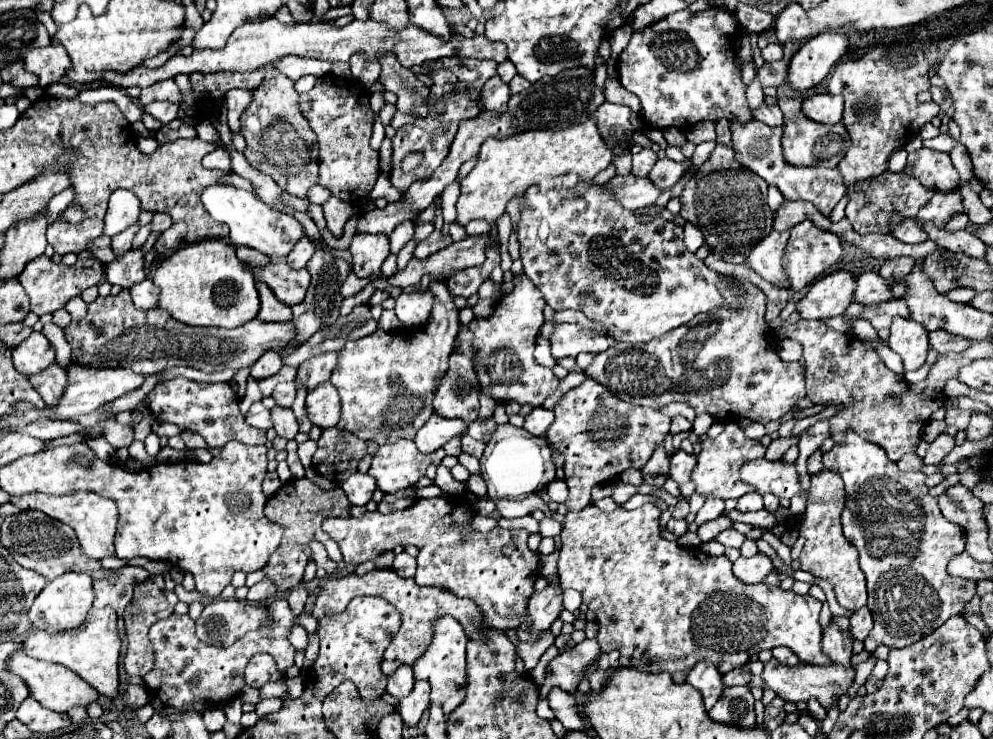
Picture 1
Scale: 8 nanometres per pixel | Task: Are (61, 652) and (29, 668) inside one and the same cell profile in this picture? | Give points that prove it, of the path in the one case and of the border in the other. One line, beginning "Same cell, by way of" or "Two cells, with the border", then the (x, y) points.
Two cells, with the border (23, 648), (25, 653), (33, 657), (33, 659), (58, 663), (74, 671), (83, 681), (86, 681), (100, 694)

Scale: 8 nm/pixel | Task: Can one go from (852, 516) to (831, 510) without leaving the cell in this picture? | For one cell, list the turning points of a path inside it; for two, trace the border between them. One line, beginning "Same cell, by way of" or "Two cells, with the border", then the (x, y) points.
Two cells, with the border (824, 467), (838, 473), (844, 481), (846, 501), (845, 509), (843, 509), (843, 514), (841, 515), (843, 535), (857, 548), (861, 570)

